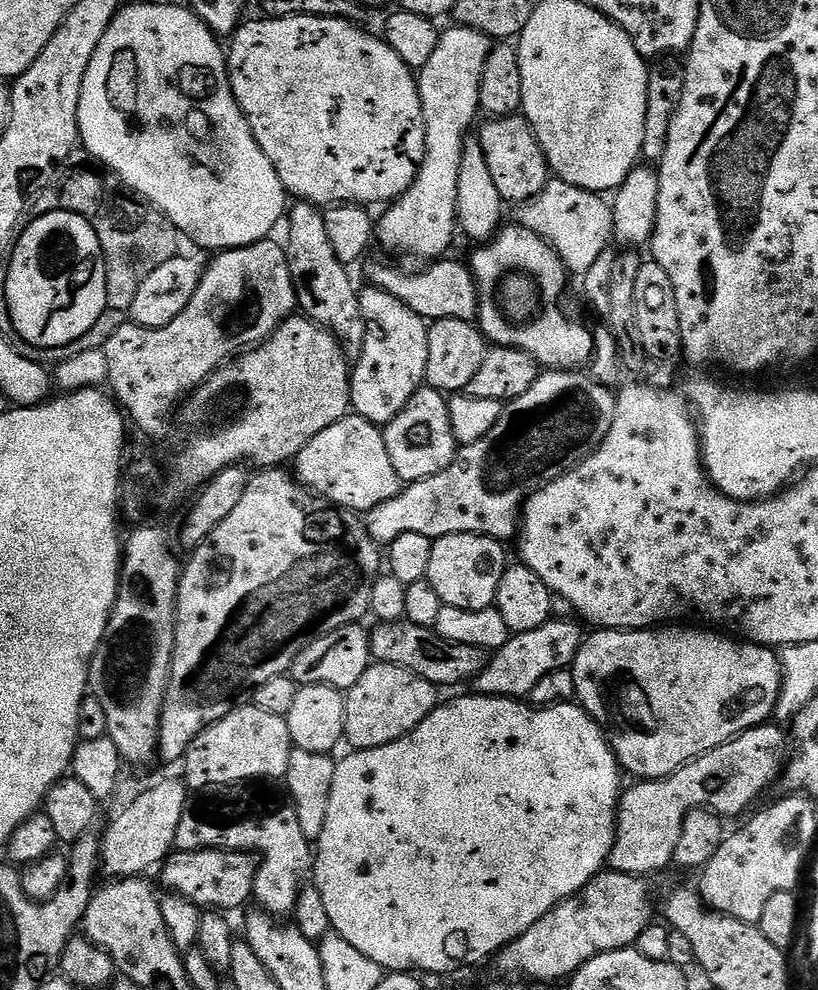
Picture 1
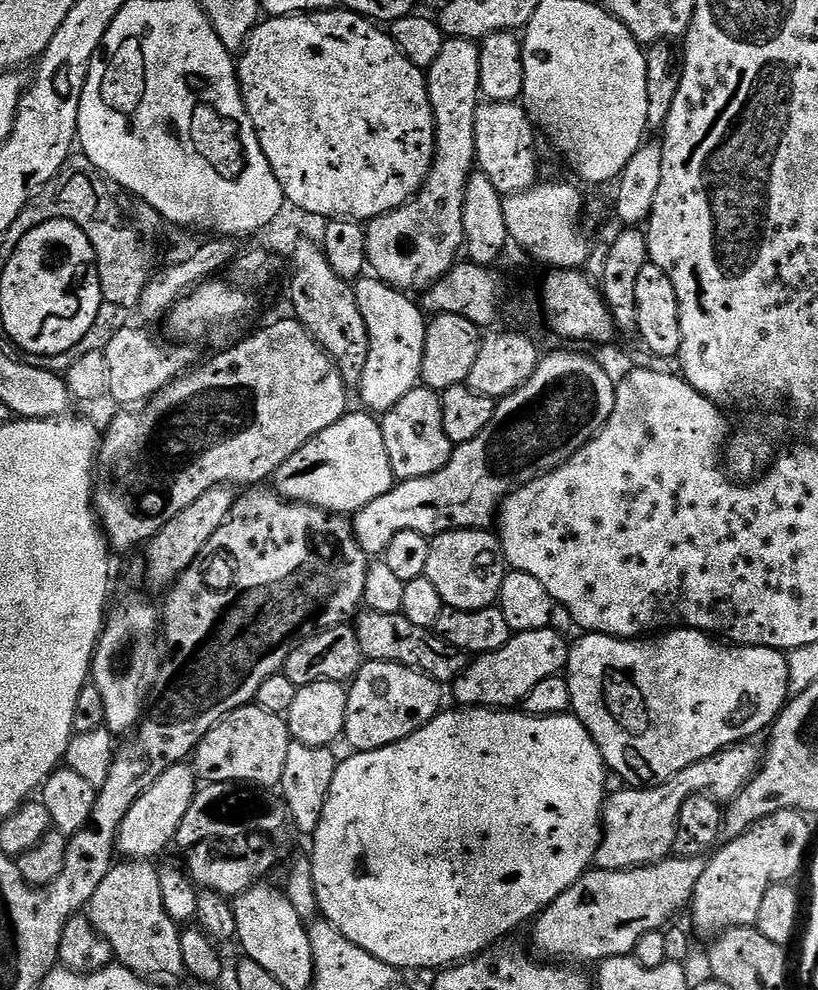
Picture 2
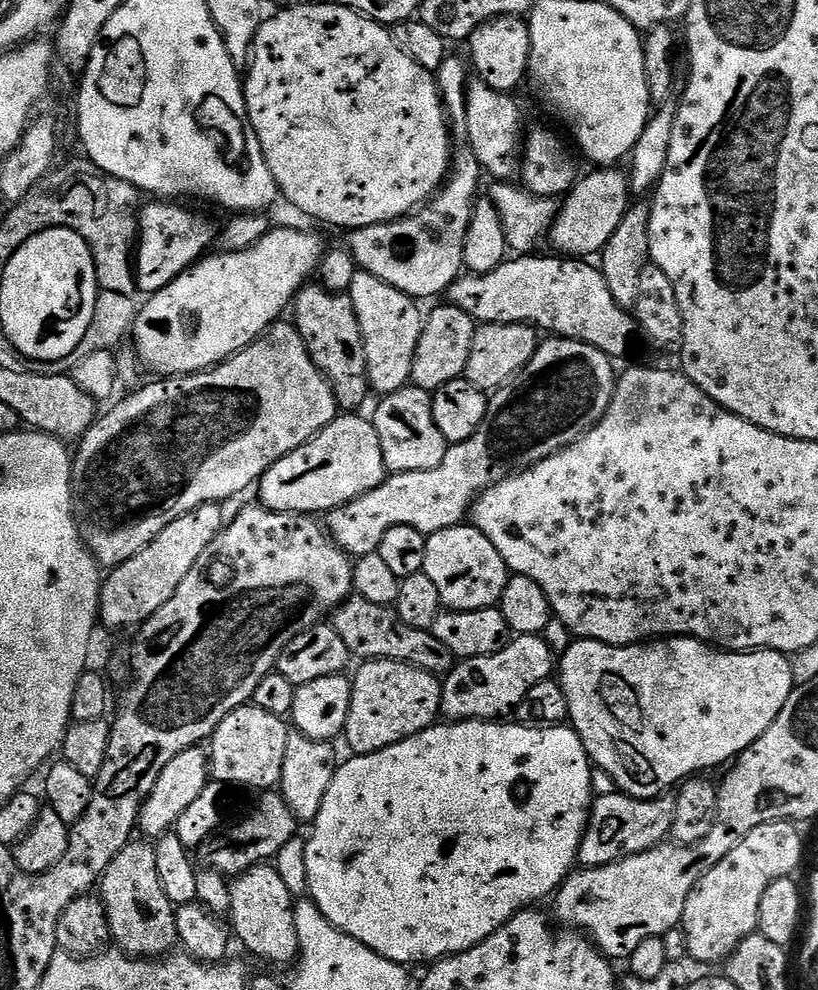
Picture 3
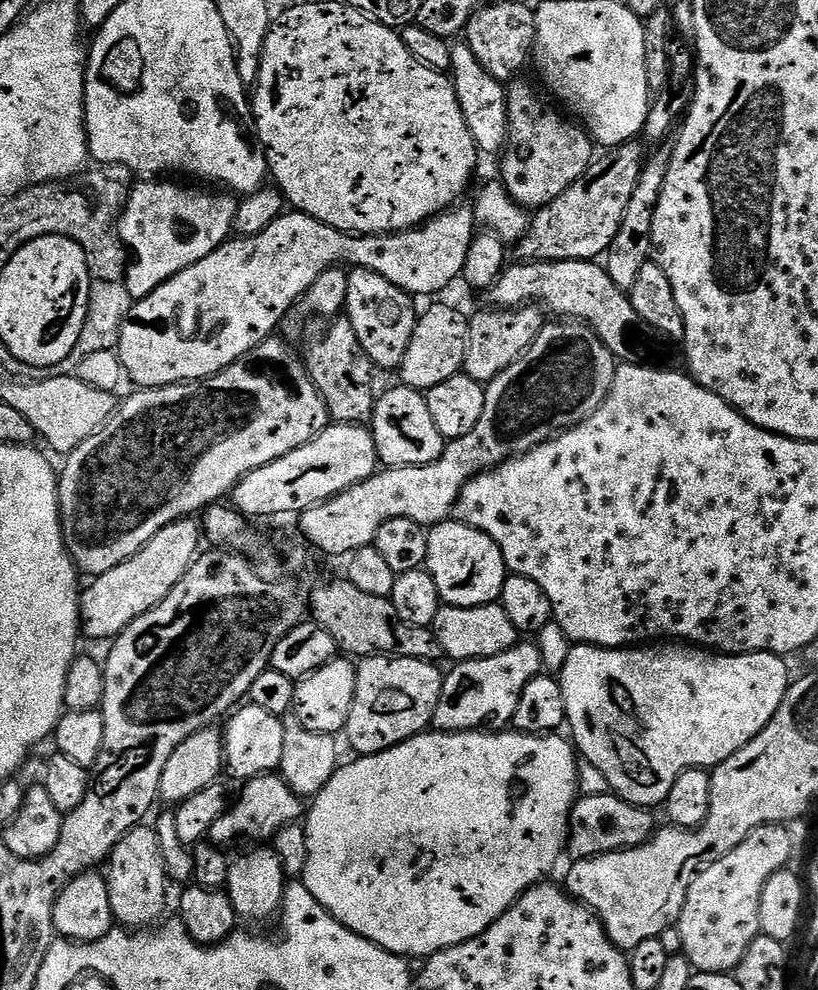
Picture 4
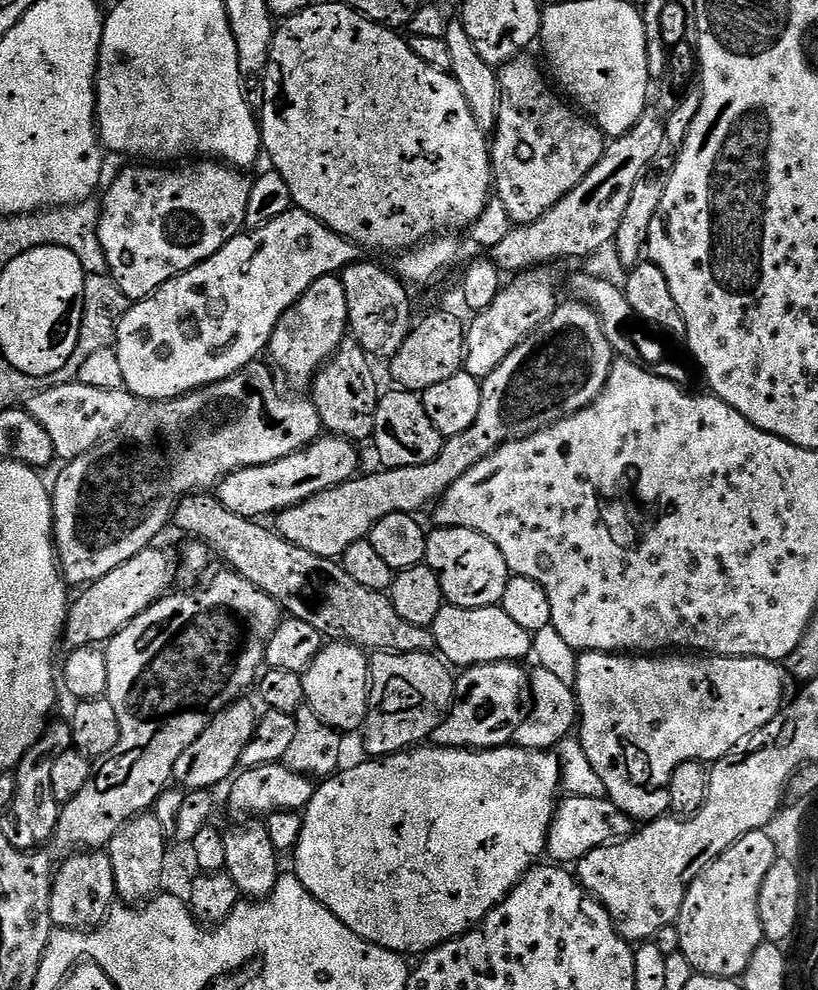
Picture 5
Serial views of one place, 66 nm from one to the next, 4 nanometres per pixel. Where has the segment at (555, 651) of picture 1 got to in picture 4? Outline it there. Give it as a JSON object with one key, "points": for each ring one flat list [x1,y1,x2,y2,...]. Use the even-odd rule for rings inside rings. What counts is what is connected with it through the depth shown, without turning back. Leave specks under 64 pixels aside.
{"points":[[532,642,517,643,515,648,502,654,494,654,490,658,461,660,451,667,452,673,447,673,446,680,449,685,456,684,456,693,452,700,451,696,441,700,438,710,434,710,431,727,438,732,475,732,488,725,496,730,507,729,518,710,518,702,522,690,526,690,526,682,542,672,540,651]]}

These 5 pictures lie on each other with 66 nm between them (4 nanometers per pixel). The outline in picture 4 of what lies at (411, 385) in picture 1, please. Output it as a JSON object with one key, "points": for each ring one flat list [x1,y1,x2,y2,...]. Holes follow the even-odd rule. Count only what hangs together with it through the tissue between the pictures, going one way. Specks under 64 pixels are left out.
{"points":[[352,268,348,272,344,299,346,319,354,326,354,334,358,334,362,350,366,350,366,354,377,369,399,369,416,325,418,308,412,304,415,304,413,297,398,286,394,286,394,282,386,282,382,274,374,274,374,270,365,268]]}

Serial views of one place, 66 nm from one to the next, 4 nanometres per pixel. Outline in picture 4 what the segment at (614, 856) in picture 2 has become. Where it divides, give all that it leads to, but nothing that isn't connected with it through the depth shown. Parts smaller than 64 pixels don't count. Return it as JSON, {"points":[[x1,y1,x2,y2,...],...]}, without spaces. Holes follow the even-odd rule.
{"points":[[615,794,608,796,581,795,572,808,568,827,567,855,573,861,601,856,607,852,618,852,644,844,657,831,658,823,653,813,646,808,636,808]]}

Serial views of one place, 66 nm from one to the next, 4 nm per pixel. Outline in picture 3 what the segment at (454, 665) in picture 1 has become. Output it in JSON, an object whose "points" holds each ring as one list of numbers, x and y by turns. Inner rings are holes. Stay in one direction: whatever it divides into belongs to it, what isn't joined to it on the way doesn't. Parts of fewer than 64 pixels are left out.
{"points":[[355,594,334,609,330,623,334,630,338,630,342,642,346,642,349,653,353,657,361,656,359,659,364,662,397,660,433,674,447,674,452,671,458,660,443,642,438,642,438,638,431,630,409,626,406,622,402,622,395,607,370,602]]}

